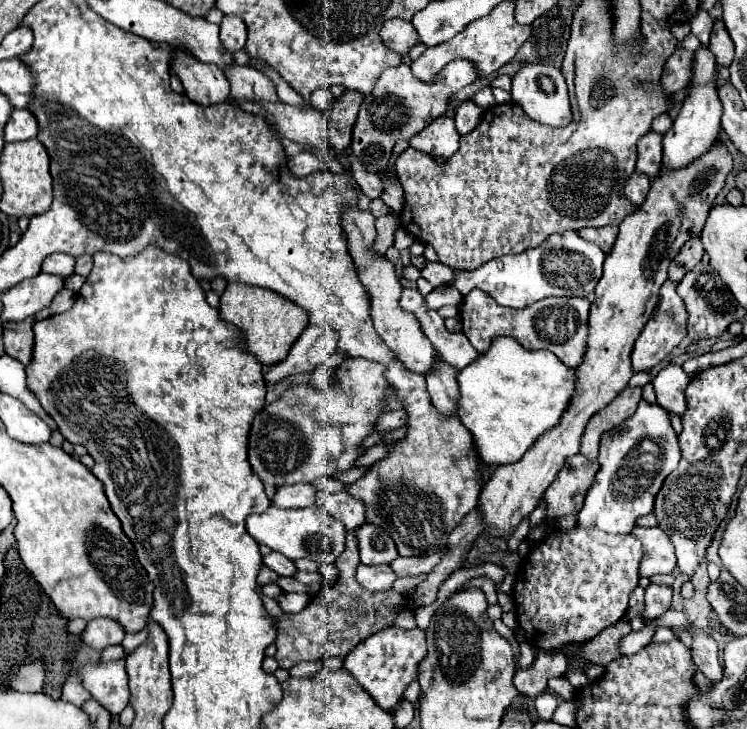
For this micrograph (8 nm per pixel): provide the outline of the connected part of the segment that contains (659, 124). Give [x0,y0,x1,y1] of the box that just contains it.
[651,113,673,135]

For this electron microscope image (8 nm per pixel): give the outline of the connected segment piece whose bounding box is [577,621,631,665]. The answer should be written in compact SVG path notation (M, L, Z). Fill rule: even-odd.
M617 621L615 625L603 629L595 639L587 641L583 645L583 651L577 653L577 657L583 657L583 659L597 663L597 665L609 665L613 659L619 657L617 643L629 631L631 631L631 625L627 621Z

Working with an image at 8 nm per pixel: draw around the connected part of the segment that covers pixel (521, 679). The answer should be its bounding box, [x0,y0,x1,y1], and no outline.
[515,651,567,697]

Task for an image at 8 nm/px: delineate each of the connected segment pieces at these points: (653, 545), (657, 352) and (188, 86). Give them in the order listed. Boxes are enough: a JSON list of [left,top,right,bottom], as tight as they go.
[[631,527,675,577],[631,279,687,373],[171,51,231,107]]

